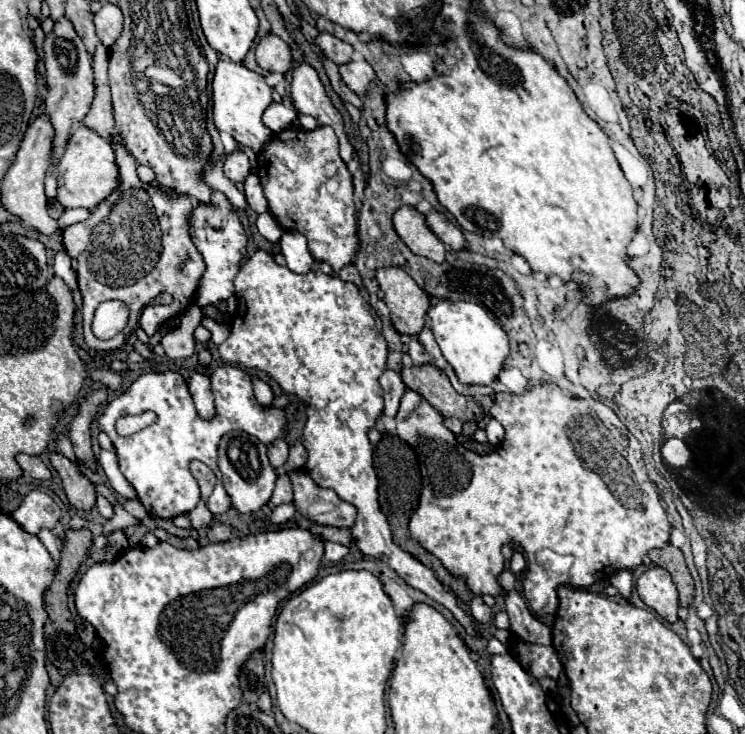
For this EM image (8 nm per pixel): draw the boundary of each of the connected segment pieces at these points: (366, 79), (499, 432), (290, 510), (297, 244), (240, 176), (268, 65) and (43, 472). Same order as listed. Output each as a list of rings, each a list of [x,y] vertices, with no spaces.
[[[364,59],[350,61],[348,65],[340,65],[340,75],[342,75],[344,83],[346,83],[356,95],[364,95],[364,93],[368,91],[368,85],[376,79],[376,73],[374,73],[372,65],[366,63]]]
[[[492,419],[492,421],[488,423],[486,433],[488,433],[488,441],[490,441],[492,445],[498,445],[498,443],[504,439],[504,427],[502,427],[496,419]]]
[[[288,503],[288,505],[280,505],[280,507],[274,507],[274,509],[272,509],[270,521],[272,521],[274,525],[286,523],[294,513],[296,513],[296,509],[294,509],[294,505],[292,505],[292,503]]]
[[[286,231],[282,235],[280,247],[282,247],[282,255],[288,261],[288,269],[292,269],[294,273],[300,273],[300,275],[304,275],[311,270],[314,257],[312,257],[312,253],[308,249],[308,241],[302,233]]]
[[[242,149],[230,153],[230,155],[226,157],[222,169],[224,169],[224,173],[226,173],[228,179],[232,179],[232,181],[244,181],[244,179],[248,177],[248,173],[250,173],[248,155],[246,155]]]
[[[266,35],[256,47],[256,63],[266,71],[286,73],[292,69],[292,53],[286,41],[278,35]]]
[[[18,455],[16,461],[24,469],[24,473],[28,473],[30,477],[34,477],[34,479],[50,479],[50,469],[44,465],[44,461],[40,457]]]

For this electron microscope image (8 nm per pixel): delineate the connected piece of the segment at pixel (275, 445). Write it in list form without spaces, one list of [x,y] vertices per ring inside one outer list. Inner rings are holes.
[[[276,439],[268,445],[268,457],[274,467],[282,467],[288,461],[288,445],[284,439]]]

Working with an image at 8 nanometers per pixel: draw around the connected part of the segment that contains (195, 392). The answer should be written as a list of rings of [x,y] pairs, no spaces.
[[[198,371],[190,379],[190,395],[196,403],[196,411],[202,419],[212,419],[216,415],[214,395],[210,391],[210,379],[204,371]]]

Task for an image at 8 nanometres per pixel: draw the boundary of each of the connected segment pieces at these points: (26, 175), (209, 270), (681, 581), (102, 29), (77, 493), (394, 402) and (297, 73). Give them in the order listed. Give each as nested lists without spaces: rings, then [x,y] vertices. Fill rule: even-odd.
[[[40,103],[38,115],[32,121],[32,125],[28,127],[26,137],[20,145],[20,151],[18,151],[10,171],[6,173],[6,177],[2,181],[2,203],[4,203],[4,207],[10,213],[18,215],[22,219],[24,227],[32,227],[44,235],[52,235],[52,233],[60,231],[58,223],[54,219],[50,219],[50,215],[46,211],[48,199],[44,195],[44,177],[46,177],[46,171],[50,167],[50,159],[52,159],[52,139],[54,139],[54,127],[50,123],[50,117],[44,113],[44,103]]]
[[[220,191],[212,193],[212,201],[216,201],[216,205],[198,203],[190,215],[192,241],[206,261],[206,271],[200,279],[198,295],[196,295],[196,305],[200,305],[200,307],[212,305],[216,301],[222,301],[222,299],[228,299],[234,295],[234,277],[246,255],[246,233],[242,229],[242,223],[238,219],[236,211],[232,209],[230,201]]]
[[[666,545],[664,549],[652,549],[648,553],[648,557],[654,565],[664,567],[672,575],[672,579],[678,587],[678,593],[680,593],[680,605],[684,609],[688,609],[688,605],[694,599],[694,581],[692,581],[688,567],[686,567],[682,551],[672,547],[672,545]]]
[[[104,3],[102,9],[94,15],[94,23],[96,23],[96,35],[100,37],[104,47],[110,47],[122,33],[122,23],[124,23],[124,15],[120,11],[118,5],[114,3]]]
[[[58,453],[50,455],[50,463],[62,479],[70,505],[76,507],[78,511],[90,513],[92,507],[96,505],[96,489],[90,479],[90,473],[82,471],[78,465],[74,465],[64,455],[58,455]]]
[[[386,369],[380,377],[380,385],[384,389],[384,415],[394,417],[402,399],[402,393],[406,389],[406,385],[402,383],[402,377],[398,371]]]
[[[302,63],[298,69],[294,69],[290,97],[298,113],[312,115],[320,127],[330,125],[336,131],[336,137],[340,139],[340,157],[348,163],[354,157],[354,147],[344,131],[344,119],[328,99],[316,69],[308,63]]]

